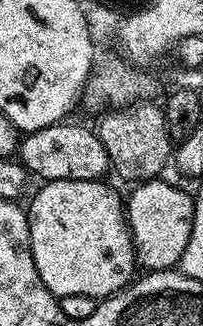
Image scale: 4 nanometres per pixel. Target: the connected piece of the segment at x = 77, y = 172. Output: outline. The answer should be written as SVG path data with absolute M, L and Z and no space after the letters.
M66 120L55 126L28 131L19 142L19 161L30 175L38 174L45 182L55 180L91 180L96 182L110 173L107 148L99 140L96 129L72 126Z

